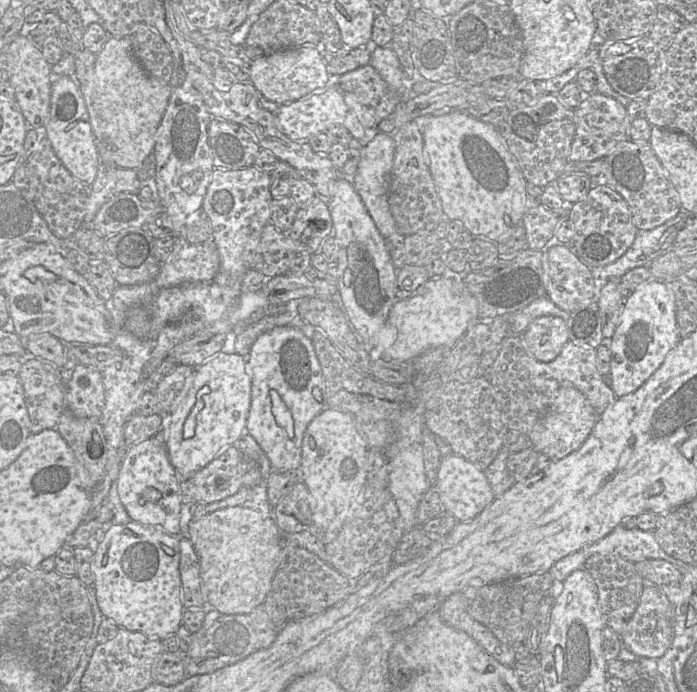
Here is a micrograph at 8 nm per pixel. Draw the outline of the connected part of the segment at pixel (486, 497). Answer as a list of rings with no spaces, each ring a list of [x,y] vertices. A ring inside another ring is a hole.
[[[454,453],[441,460],[435,486],[446,513],[453,515],[457,522],[472,520],[494,500],[493,492],[484,471],[474,463]]]

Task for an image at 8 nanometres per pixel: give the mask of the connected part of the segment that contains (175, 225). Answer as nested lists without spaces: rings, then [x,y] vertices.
[[[188,83],[172,87],[166,110],[155,134],[153,153],[157,162],[154,179],[158,190],[158,200],[172,223],[172,233],[170,235],[173,238],[174,235],[180,234],[181,227],[189,216],[202,208],[204,197],[211,182],[215,169],[208,143],[208,125],[211,119],[212,115],[206,110],[199,94]]]

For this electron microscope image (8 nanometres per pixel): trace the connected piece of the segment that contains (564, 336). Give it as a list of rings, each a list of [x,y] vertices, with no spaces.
[[[551,315],[534,319],[521,336],[528,352],[541,362],[554,360],[570,340],[567,322]]]

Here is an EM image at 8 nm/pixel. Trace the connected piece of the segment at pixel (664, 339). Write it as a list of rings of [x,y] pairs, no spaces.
[[[655,278],[641,283],[625,299],[619,324],[608,341],[612,390],[616,397],[631,394],[643,385],[679,341],[675,297],[670,286]]]

